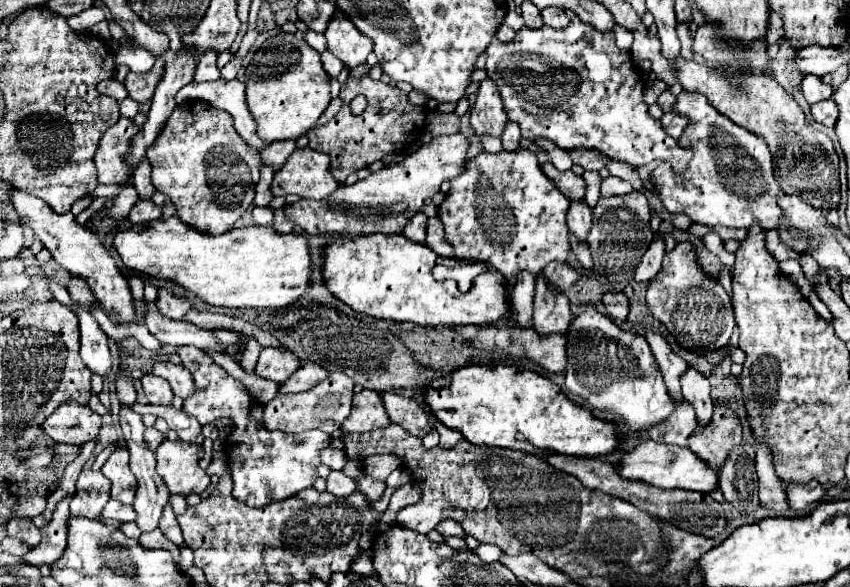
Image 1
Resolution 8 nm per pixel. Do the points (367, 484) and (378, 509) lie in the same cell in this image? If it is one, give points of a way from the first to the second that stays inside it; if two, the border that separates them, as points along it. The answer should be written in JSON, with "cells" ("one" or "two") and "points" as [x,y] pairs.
{"cells":"two","points":[[372,502],[379,501],[383,497],[383,494],[388,486]]}

